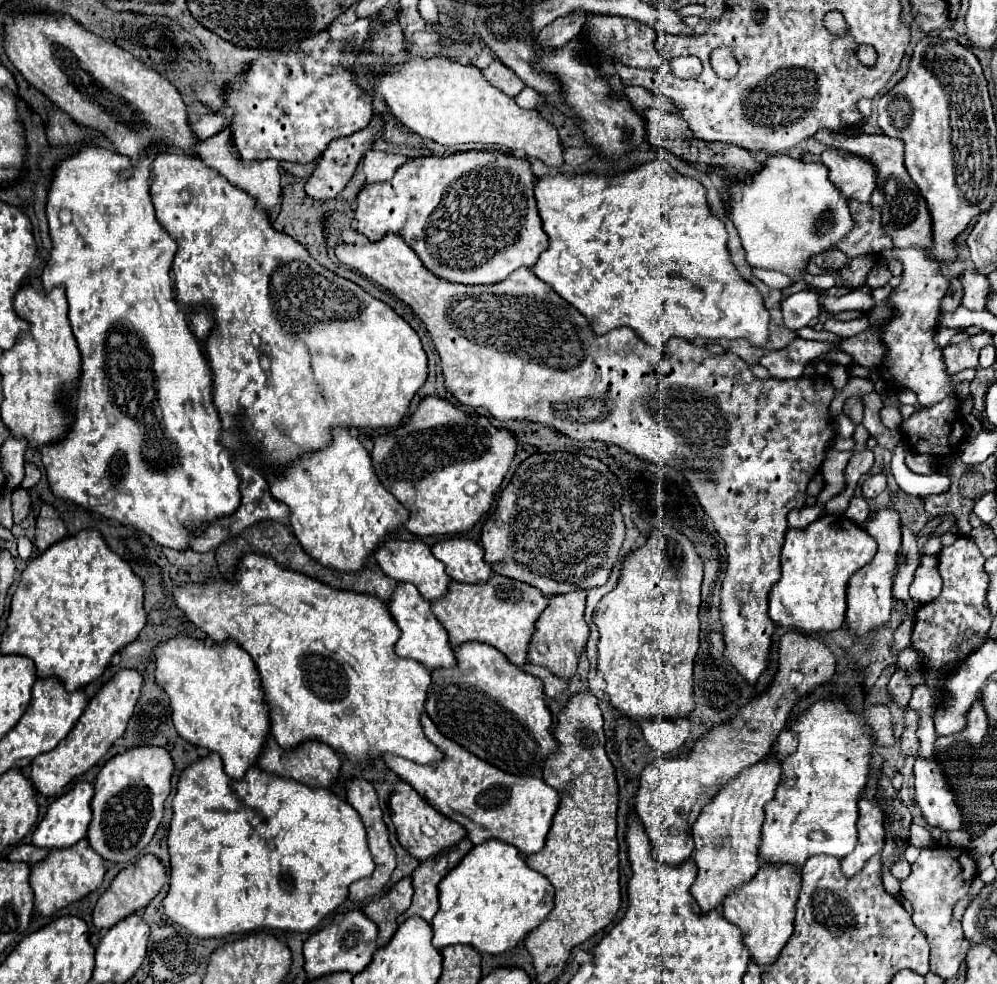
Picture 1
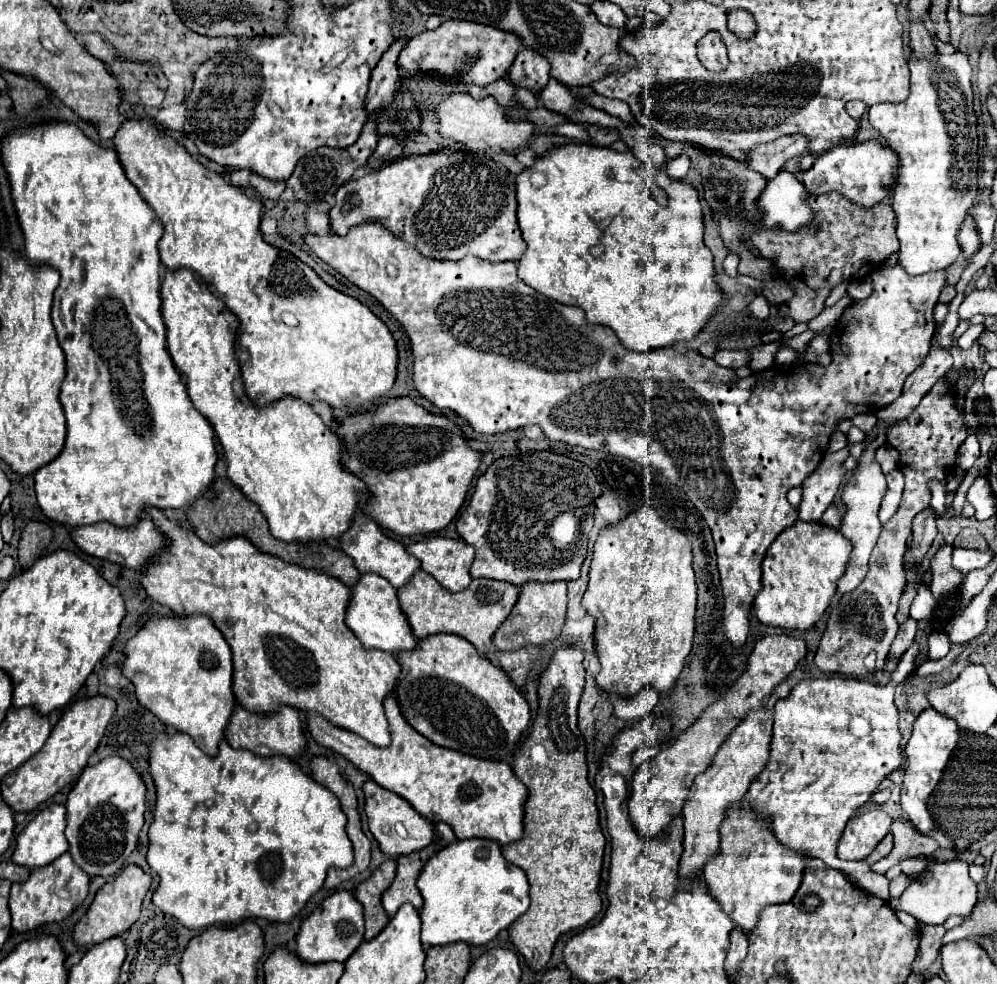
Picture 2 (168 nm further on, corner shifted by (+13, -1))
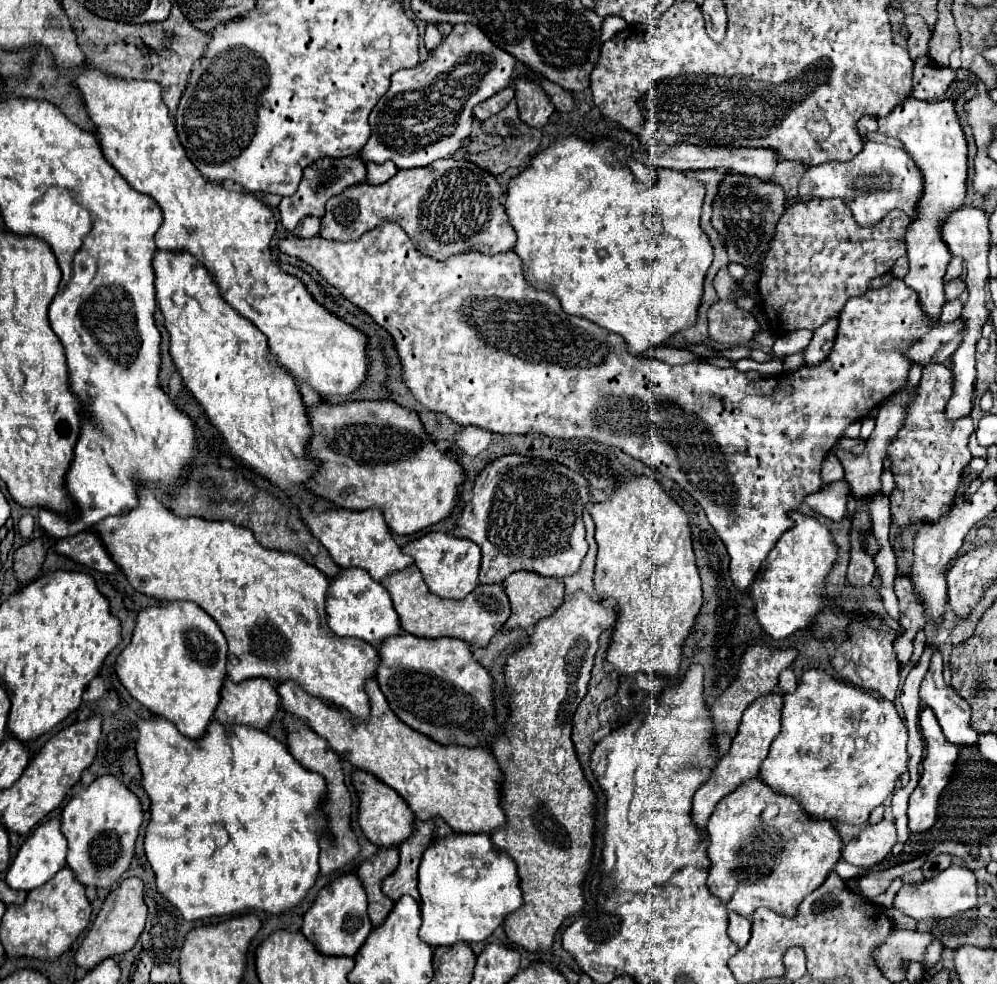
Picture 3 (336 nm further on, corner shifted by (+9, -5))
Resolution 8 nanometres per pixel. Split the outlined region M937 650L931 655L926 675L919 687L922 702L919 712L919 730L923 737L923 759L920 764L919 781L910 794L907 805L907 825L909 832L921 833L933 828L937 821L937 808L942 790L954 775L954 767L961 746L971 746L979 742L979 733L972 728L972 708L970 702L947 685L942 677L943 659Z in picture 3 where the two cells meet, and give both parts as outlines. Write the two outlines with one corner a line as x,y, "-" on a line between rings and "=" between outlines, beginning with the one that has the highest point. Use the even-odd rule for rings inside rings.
937,650
931,655
931,661
926,675
919,687
919,696
922,705
930,707
934,711
934,715
938,718
941,731
944,733
945,739
949,743
956,746
971,746
979,742
979,733
972,728
971,717
972,708
970,702
964,699
960,694
952,689
951,685
947,685
942,677
943,659
941,652
=
922,706
919,712
919,730
923,737
923,759
920,764
919,781
916,789
910,794
907,805
907,825
909,832
921,833
933,828
937,821
937,808
942,790
954,775
954,767
959,756
959,746
949,743
941,731
938,718
928,706

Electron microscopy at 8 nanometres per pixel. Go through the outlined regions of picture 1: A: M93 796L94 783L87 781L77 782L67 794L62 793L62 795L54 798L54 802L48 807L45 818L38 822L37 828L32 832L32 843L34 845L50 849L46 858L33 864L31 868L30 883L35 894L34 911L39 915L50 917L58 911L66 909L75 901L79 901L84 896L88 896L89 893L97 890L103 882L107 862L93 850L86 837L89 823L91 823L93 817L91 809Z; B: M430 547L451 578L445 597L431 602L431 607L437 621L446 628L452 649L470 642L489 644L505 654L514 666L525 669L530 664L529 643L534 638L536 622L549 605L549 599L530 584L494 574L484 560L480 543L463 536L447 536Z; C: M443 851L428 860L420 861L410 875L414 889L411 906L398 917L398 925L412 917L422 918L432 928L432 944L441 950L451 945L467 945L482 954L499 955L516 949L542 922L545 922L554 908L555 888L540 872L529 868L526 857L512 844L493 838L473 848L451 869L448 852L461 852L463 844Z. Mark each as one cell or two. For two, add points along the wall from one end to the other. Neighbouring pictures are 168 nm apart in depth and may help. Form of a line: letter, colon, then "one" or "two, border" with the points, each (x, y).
A: two, border (85, 837), (66, 847), (50, 849)
B: two, border (493, 574), (482, 583), (451, 581)
C: two, border (452, 869), (437, 884), (438, 905), (430, 923)

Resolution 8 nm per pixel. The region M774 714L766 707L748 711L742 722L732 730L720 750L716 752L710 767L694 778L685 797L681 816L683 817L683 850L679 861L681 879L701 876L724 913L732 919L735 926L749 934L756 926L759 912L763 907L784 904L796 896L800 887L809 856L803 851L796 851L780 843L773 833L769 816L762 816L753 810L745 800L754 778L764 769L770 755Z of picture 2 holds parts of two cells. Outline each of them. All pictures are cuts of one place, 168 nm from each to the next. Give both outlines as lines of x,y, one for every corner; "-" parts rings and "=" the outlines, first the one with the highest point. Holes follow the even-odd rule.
766,707
748,711
742,722
732,730
710,767
694,778
685,797
683,817
683,850
679,861
681,879
702,876
704,862
714,856
719,847
720,823
731,804
745,800
754,778
764,769
770,755
774,714
=
747,800
731,804
725,810
725,818
720,823
719,828
719,847
715,855
704,862
702,880
710,890
714,900
718,902
724,913
732,919
735,926
742,928
749,934
751,928
756,926
759,912
763,907
784,904
791,901
796,896
796,891
800,887
803,874
807,866
809,856
803,851
796,851
780,843
773,833
769,816
762,816
753,810

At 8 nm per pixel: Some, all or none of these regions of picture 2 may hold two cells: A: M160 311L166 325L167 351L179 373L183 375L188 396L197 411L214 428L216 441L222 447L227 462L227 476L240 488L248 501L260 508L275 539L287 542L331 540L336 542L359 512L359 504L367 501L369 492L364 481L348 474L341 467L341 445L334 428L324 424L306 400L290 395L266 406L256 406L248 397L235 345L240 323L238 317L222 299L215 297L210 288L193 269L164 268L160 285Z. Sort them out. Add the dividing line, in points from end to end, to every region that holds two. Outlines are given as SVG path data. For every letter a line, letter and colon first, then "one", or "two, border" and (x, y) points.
A: one

